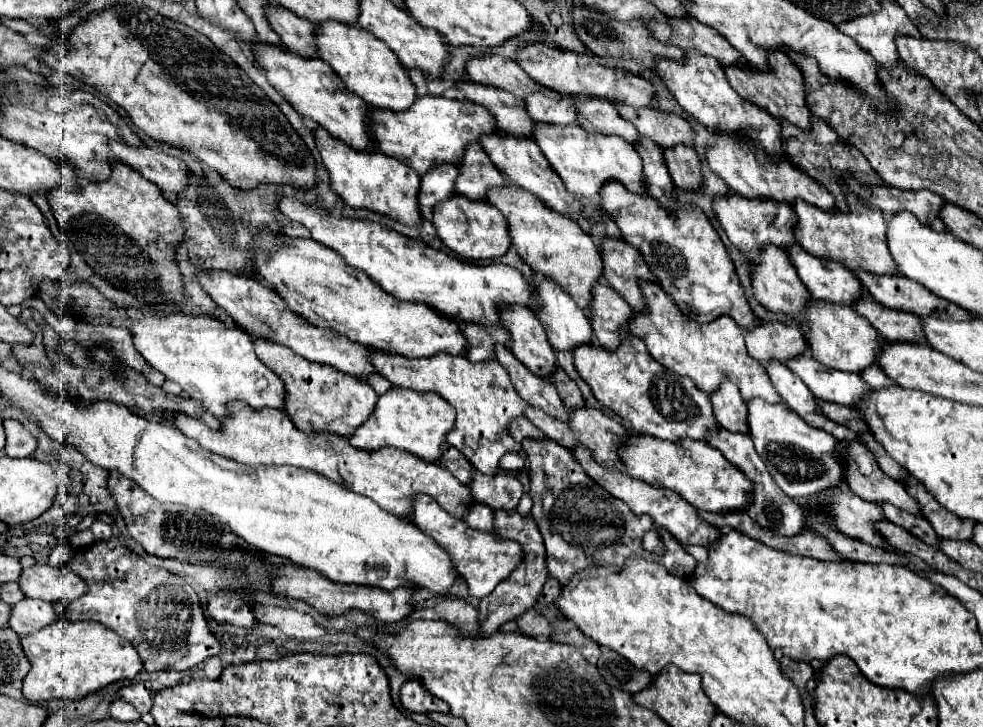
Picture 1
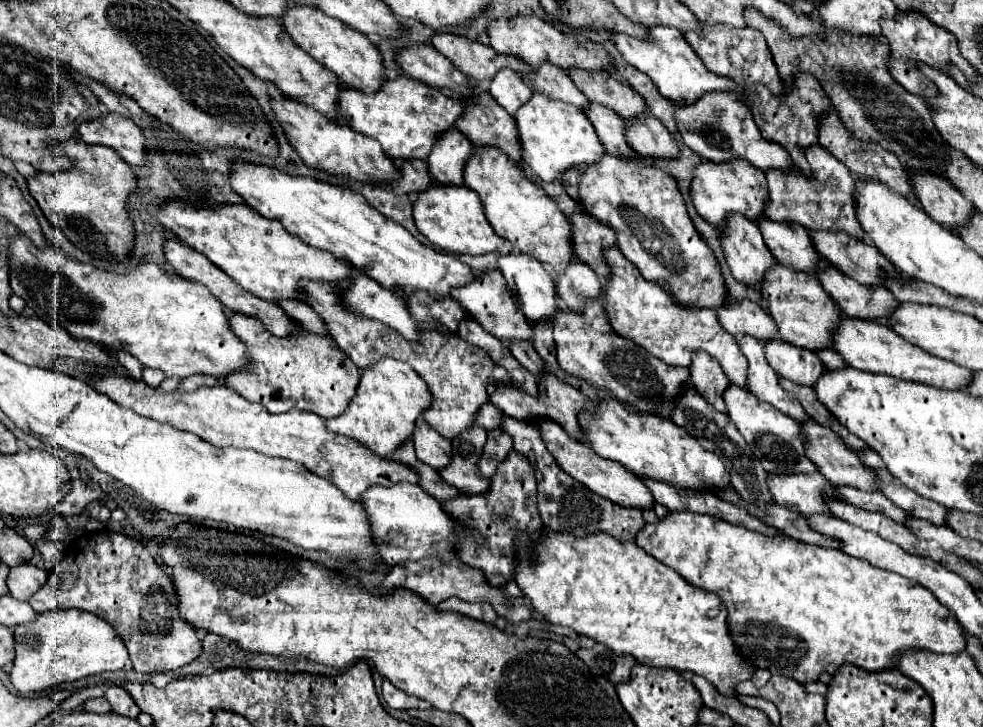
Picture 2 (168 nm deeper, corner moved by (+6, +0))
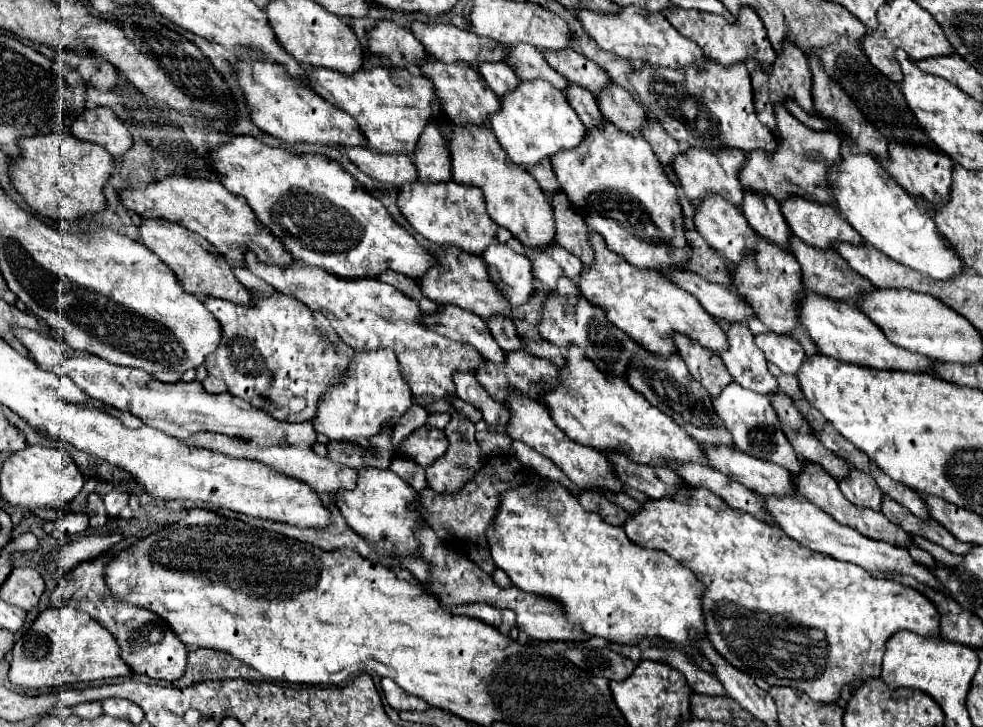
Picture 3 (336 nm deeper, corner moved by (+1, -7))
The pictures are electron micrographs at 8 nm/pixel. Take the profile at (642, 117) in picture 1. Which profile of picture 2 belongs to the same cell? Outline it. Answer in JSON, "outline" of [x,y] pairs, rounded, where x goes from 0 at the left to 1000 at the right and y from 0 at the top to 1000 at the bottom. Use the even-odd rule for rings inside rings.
{"outline":[[[579,96],[585,118],[599,135],[599,140],[607,140],[626,151],[634,165],[644,168],[658,154],[656,138],[640,118],[626,110],[620,99],[593,99]]]}

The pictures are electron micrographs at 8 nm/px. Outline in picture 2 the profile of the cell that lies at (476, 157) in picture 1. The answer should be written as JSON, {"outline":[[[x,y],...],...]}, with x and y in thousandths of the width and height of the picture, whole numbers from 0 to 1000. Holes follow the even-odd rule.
{"outline":[[[465,179],[449,184],[449,195],[440,201],[434,223],[440,248],[455,256],[471,256],[471,237],[475,220],[481,215],[481,198]]]}

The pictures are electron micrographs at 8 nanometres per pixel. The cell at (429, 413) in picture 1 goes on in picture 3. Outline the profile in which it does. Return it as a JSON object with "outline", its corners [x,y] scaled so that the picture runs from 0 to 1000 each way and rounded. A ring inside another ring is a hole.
{"outline":[[[387,477],[376,483],[360,483],[360,491],[348,516],[348,524],[336,530],[328,552],[323,552],[323,568],[317,585],[323,596],[344,607],[374,604],[395,582],[403,585],[405,576],[419,560],[419,541],[409,516],[405,513],[405,497],[399,480]]]}

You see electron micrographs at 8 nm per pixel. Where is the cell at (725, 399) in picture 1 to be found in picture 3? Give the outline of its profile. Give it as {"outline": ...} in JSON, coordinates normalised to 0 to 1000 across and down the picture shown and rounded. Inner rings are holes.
{"outline":[[[686,458],[686,472],[690,488],[700,502],[702,516],[708,524],[712,524],[724,546],[730,546],[728,541],[734,538],[745,524],[743,513],[739,513],[739,505],[734,502],[734,494],[726,483],[710,475],[704,466],[698,466],[692,458]]]}

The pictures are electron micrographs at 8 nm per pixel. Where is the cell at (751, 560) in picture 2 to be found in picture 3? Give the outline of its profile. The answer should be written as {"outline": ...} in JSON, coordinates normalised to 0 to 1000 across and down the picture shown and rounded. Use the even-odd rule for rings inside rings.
{"outline":[[[694,667],[692,675],[686,684],[659,686],[657,692],[653,692],[653,697],[647,706],[643,706],[637,714],[635,730],[649,750],[657,750],[659,755],[678,758],[682,766],[686,766],[688,772],[698,777],[708,791],[708,796],[718,807],[718,813],[714,818],[714,840],[716,840],[718,871],[720,871],[720,879],[724,882],[726,893],[730,893],[730,898],[734,898],[734,904],[739,904],[739,909],[743,909],[747,917],[755,920],[757,926],[763,926],[763,931],[767,931],[767,934],[777,934],[783,942],[800,942],[800,945],[820,950],[830,964],[840,964],[840,967],[855,964],[855,950],[857,950],[859,942],[869,939],[869,937],[875,939],[875,937],[883,937],[887,931],[895,931],[895,920],[897,920],[895,915],[897,915],[897,901],[899,901],[901,882],[911,868],[922,865],[922,868],[930,868],[934,873],[954,873],[954,840],[932,810],[914,805],[911,799],[889,796],[889,794],[883,791],[883,785],[879,785],[877,780],[873,780],[869,774],[852,772],[852,769],[848,769],[844,763],[820,755],[818,750],[812,750],[808,741],[800,739],[793,728],[787,728],[787,722],[781,722],[781,719],[765,711],[759,703],[745,700],[743,695],[739,695],[737,686],[732,686],[722,673],[716,673],[716,670]]]}

